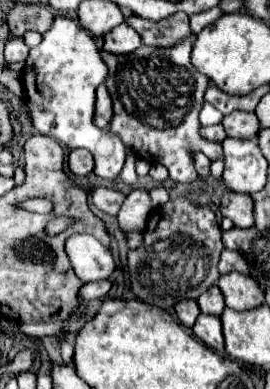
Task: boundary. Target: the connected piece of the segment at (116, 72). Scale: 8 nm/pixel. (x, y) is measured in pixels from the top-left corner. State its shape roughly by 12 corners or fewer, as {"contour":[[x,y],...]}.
{"contour":[[190,39],[102,51],[110,131],[170,179],[198,179],[192,151],[210,79]]}

